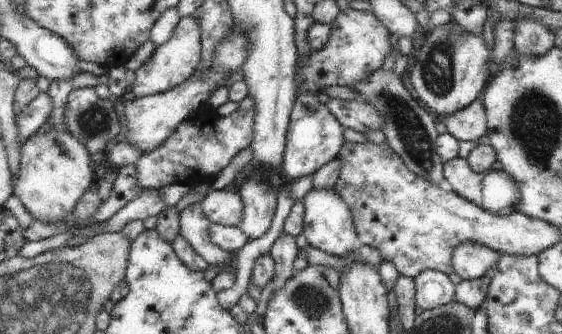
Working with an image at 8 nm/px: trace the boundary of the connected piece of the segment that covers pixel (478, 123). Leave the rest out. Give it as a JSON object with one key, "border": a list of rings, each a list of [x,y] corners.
{"border":[[[479,101],[442,121],[446,126],[447,133],[454,135],[458,141],[478,141],[488,130],[484,105]]]}

